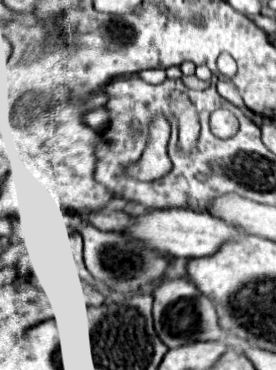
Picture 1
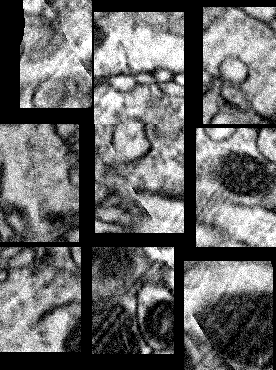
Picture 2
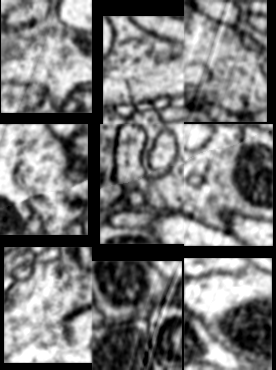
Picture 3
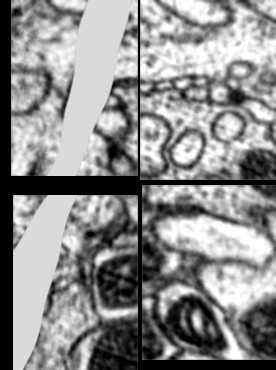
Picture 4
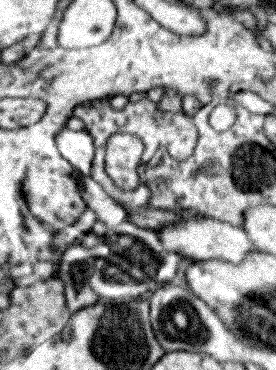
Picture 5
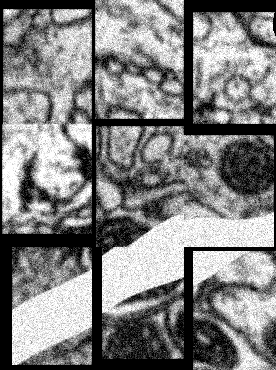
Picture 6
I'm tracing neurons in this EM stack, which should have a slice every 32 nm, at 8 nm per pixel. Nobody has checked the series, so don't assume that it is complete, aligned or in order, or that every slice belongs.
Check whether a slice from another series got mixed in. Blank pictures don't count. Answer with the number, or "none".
none

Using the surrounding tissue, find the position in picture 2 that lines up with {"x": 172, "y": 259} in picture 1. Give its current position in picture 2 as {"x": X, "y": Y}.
{"x": 148, "y": 261}

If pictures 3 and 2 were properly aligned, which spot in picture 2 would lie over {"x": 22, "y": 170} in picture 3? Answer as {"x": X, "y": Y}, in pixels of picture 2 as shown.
{"x": 32, "y": 175}

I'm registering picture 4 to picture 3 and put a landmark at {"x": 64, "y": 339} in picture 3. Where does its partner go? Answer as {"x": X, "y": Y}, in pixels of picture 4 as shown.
{"x": 72, "y": 366}

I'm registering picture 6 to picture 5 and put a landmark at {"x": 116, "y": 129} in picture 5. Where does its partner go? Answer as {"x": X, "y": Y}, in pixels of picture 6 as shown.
{"x": 116, "y": 102}

